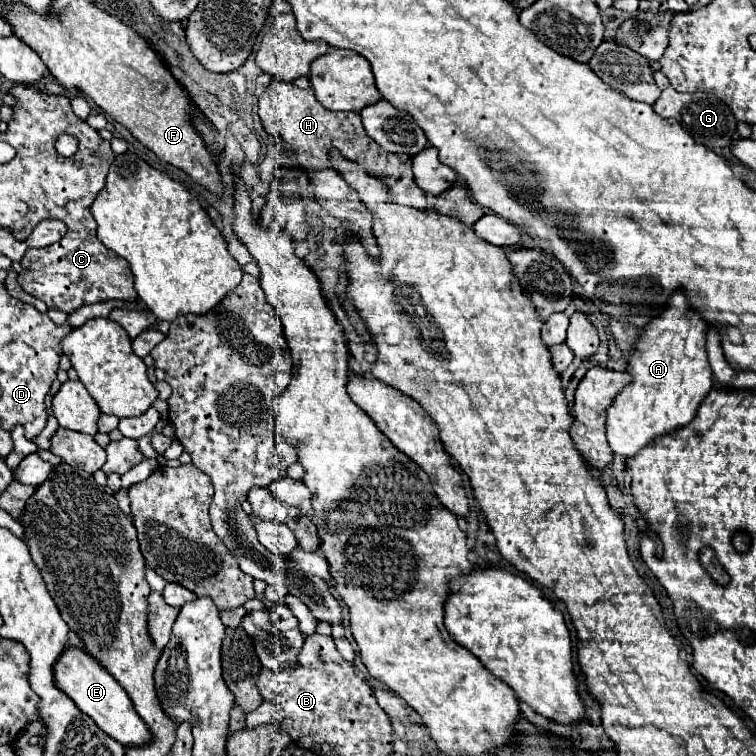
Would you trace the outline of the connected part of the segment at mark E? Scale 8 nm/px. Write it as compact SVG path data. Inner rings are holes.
M68 646L60 654L54 664L54 682L84 714L88 714L100 726L100 730L118 740L122 746L142 746L150 740L148 726L136 714L126 690L82 648Z

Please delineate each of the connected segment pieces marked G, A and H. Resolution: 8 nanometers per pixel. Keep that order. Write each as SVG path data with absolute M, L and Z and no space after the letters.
M654 72L654 78L656 78L658 88L662 90L662 96L654 104L654 112L660 114L662 118L670 118L670 116L676 118L692 134L692 138L696 142L702 142L704 146L712 148L714 152L724 154L724 144L732 144L732 136L736 136L736 124L738 124L734 114L730 112L730 108L720 98L716 98L714 94L676 92L662 72Z
M676 292L668 300L666 310L640 332L636 354L628 360L628 372L632 374L632 382L622 390L622 394L618 394L606 414L606 436L614 454L626 458L636 456L644 446L654 442L654 438L686 426L696 416L700 402L712 388L712 372L706 358L706 330L706 322L688 306L684 294Z
M278 78L272 80L272 84L264 90L264 94L258 100L258 116L264 122L264 128L278 140L278 136L294 150L294 156L300 164L300 168L308 174L308 182L314 190L314 198L318 204L334 218L338 218L344 228L360 240L360 244L366 248L366 252L372 258L380 258L380 250L372 232L372 214L364 208L354 188L346 184L342 174L338 174L330 164L330 152L336 148L346 160L360 164L368 174L376 176L386 188L392 202L412 206L416 210L428 210L426 192L420 190L414 184L410 162L412 158L408 154L390 154L382 150L364 130L360 122L358 112L332 112L326 110L322 104L318 104L314 90L302 90L288 82L278 82Z

